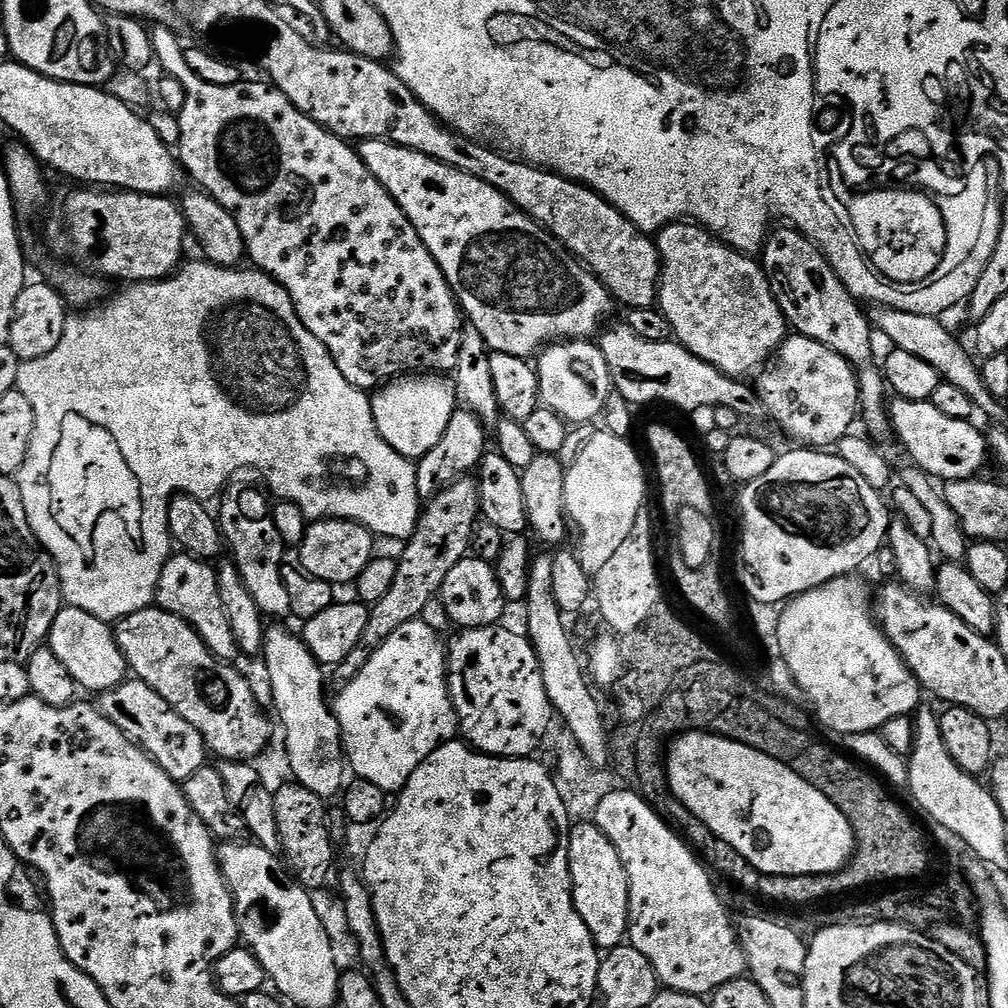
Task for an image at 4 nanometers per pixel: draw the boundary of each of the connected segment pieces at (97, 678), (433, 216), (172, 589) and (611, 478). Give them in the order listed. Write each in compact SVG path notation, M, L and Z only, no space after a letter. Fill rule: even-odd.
M61 607L58 618L54 618L52 628L48 631L46 644L54 654L58 654L62 666L70 670L70 678L74 678L83 691L85 688L93 694L108 692L124 683L129 675L128 663L124 661L109 621L94 618L94 614L86 614L86 610Z
M388 140L359 141L358 151L370 174L382 182L406 218L410 218L414 230L418 230L434 262L438 262L454 289L467 323L480 331L492 352L532 358L553 342L592 338L605 327L604 319L614 307L606 286L544 227L494 190L494 186Z
M187 554L169 556L160 575L160 587L156 589L154 604L155 607L185 620L199 634L202 642L206 642L208 649L218 659L232 662L235 661L235 656L241 655L241 650L236 645L234 638L234 630L230 630L230 618L226 614L226 610L222 606L222 598L218 594L216 568L211 563Z
M600 430L597 436L592 436L584 444L584 449L576 456L576 461L567 465L566 494L564 495L564 510L569 521L580 527L584 537L580 540L578 557L582 570L589 574L597 574L621 553L621 548L634 528L635 520L640 515L644 504L644 468L640 465L640 456L631 448L629 441L615 437L610 431Z

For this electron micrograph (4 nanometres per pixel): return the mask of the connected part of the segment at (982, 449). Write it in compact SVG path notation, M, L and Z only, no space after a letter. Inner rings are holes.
M893 399L890 404L892 431L895 439L904 443L912 455L911 463L940 482L970 480L981 475L984 463L990 460L990 449L985 433L975 428L972 420L946 418L927 400Z

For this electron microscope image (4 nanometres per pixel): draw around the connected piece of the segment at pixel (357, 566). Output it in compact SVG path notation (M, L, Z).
M314 520L298 546L299 567L314 579L321 579L333 586L355 585L356 579L366 570L366 566L377 555L377 537L371 530L353 520Z

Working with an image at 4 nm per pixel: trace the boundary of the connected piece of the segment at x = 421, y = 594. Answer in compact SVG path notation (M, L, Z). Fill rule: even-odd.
M461 478L455 480L449 488L445 488L427 501L416 524L414 534L408 537L403 545L404 553L396 560L394 586L376 604L371 605L366 630L362 638L350 654L338 665L335 665L337 685L349 684L353 678L370 662L372 653L398 626L406 626L406 622L421 619L427 603L435 601L440 595L442 582L446 582L446 574L458 566L469 555L472 546L472 535L476 525L480 523L480 485L475 479Z

